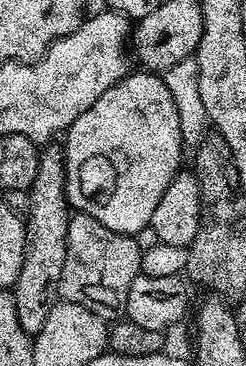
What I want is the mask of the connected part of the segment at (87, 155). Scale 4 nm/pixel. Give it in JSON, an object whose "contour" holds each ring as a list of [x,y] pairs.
{"contour":[[[134,70],[116,82],[112,90],[104,90],[104,94],[100,94],[100,98],[96,98],[96,102],[66,129],[64,151],[66,198],[74,212],[83,212],[96,218],[96,222],[104,222],[108,230],[127,234],[150,226],[160,197],[183,167],[180,118],[176,118],[176,102],[172,102],[172,94],[168,94],[165,79],[149,70]]]}

